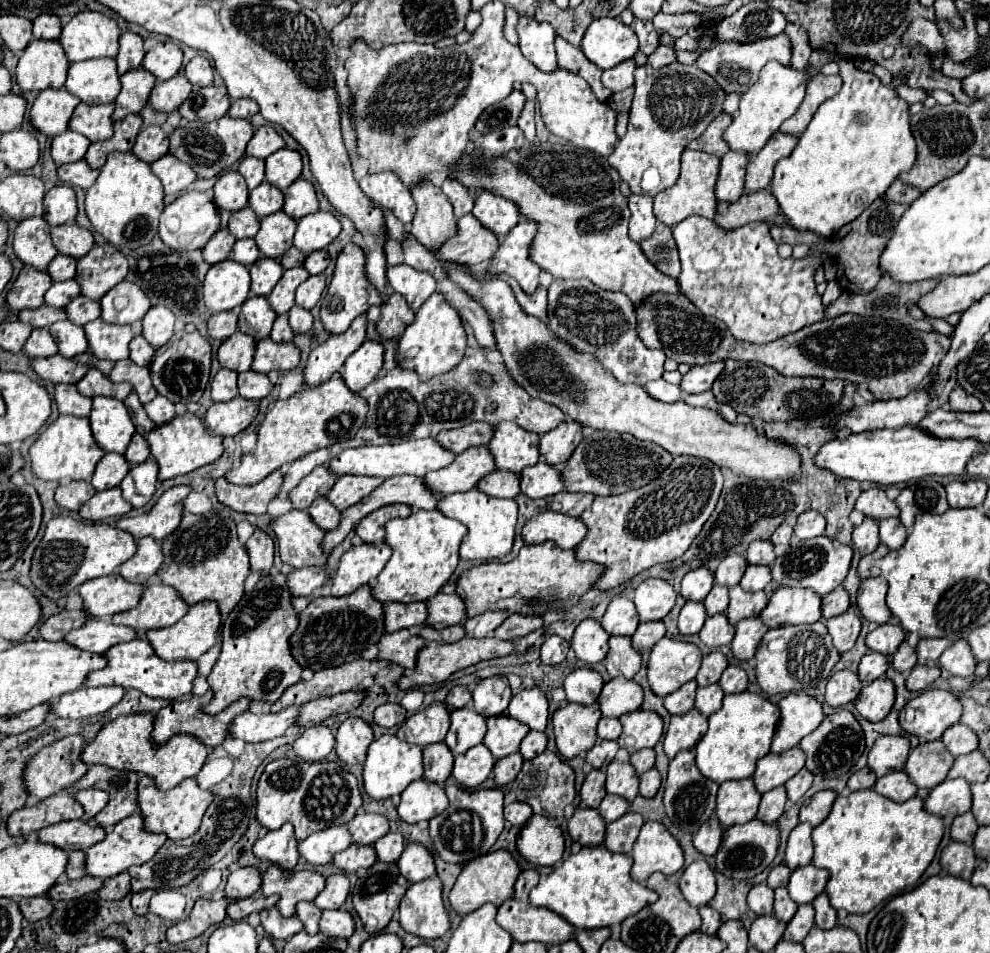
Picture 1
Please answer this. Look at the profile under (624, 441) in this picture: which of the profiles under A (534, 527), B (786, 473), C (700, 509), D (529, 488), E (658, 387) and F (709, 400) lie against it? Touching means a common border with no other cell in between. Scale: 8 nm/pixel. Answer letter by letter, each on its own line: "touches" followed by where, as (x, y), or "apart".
A: touches (564, 513)
B: touches (637, 438)
C: touches (626, 491)
D: touches (564, 484)
E: apart
F: apart

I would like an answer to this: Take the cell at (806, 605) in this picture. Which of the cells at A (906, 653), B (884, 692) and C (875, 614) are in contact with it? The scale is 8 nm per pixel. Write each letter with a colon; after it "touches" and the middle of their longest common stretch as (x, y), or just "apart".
A: apart
B: apart
C: apart

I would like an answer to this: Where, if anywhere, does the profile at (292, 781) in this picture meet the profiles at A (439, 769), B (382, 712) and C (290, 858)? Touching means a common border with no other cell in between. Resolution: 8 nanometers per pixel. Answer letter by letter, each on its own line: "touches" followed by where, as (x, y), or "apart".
A: apart
B: apart
C: touches (292, 827)

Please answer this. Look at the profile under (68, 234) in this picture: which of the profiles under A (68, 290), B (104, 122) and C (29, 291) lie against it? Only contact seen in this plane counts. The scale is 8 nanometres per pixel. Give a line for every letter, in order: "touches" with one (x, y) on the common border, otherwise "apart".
A: apart
B: apart
C: apart

